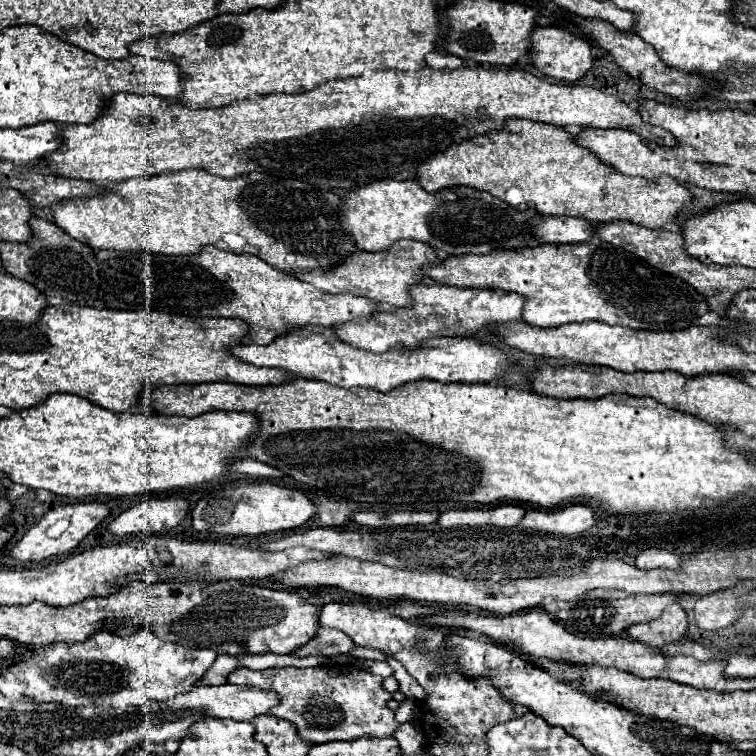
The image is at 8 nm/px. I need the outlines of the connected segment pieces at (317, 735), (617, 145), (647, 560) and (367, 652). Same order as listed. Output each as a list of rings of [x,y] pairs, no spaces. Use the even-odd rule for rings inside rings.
[[[324,666],[318,668],[268,668],[248,670],[236,668],[228,674],[230,684],[254,684],[280,694],[280,704],[272,708],[272,716],[296,724],[298,734],[314,744],[330,740],[354,740],[360,736],[386,738],[398,728],[394,712],[388,708],[390,692],[382,688],[382,678],[358,666]]]
[[[582,128],[576,134],[576,144],[580,144],[582,148],[588,148],[590,152],[594,152],[600,162],[614,166],[618,172],[628,174],[628,176],[644,176],[644,178],[656,178],[662,174],[662,166],[660,166],[660,158],[656,158],[652,154],[652,150],[642,142],[642,138],[638,134],[632,134],[628,130],[594,130],[594,128]]]
[[[648,548],[644,552],[640,552],[634,560],[634,564],[642,570],[652,570],[652,568],[670,568],[670,570],[678,570],[680,566],[680,556],[668,550],[660,550],[660,548]]]
[[[355,647],[348,653],[348,655],[356,659],[369,659],[378,661],[386,661],[388,659],[388,656],[379,650],[363,647]]]

